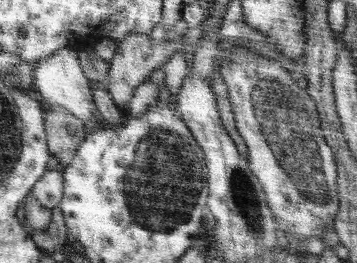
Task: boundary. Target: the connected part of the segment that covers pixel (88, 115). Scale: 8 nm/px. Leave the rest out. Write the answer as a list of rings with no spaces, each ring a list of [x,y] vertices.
[[[61,47],[61,50],[53,52],[53,55],[35,61],[35,66],[32,68],[33,80],[36,84],[34,92],[41,95],[44,106],[64,107],[67,112],[81,119],[84,124],[92,124],[95,119],[99,119],[99,113],[94,104],[91,82],[85,78],[78,55],[78,52]]]

